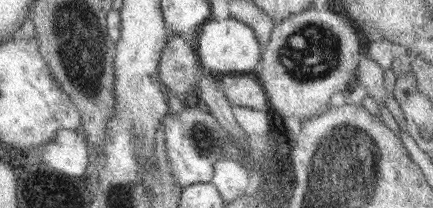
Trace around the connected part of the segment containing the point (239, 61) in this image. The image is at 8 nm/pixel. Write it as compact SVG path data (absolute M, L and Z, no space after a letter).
M232 17L206 21L198 28L196 41L198 43L196 43L195 49L198 53L199 64L208 67L212 72L234 74L254 71L257 69L263 53L263 47L256 39L254 29Z

